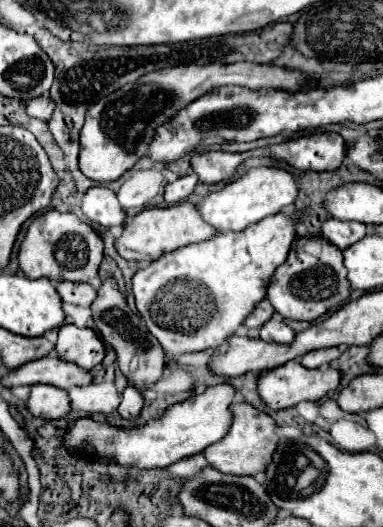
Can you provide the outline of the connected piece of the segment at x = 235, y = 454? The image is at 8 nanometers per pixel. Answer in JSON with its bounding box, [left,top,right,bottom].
[204,403,280,475]

